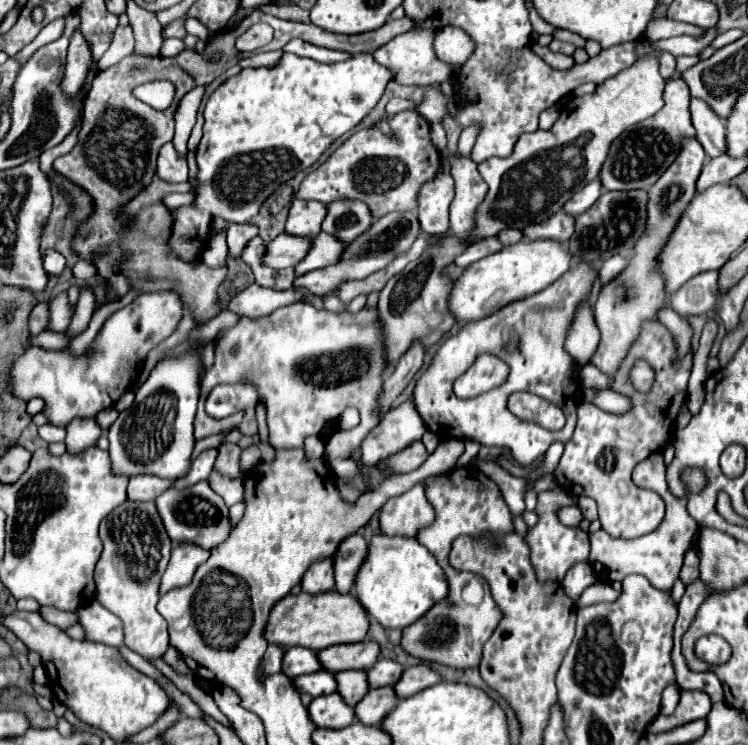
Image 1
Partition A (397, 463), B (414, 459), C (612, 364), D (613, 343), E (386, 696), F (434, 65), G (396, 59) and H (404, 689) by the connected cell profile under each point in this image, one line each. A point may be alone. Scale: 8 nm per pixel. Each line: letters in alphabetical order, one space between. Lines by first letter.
A B
C D
E
F G
H

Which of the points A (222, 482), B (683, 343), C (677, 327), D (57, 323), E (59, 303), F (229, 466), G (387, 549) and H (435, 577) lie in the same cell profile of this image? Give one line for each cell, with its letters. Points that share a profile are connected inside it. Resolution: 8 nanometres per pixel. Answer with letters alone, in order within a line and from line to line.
A
B C
D E
F
G H

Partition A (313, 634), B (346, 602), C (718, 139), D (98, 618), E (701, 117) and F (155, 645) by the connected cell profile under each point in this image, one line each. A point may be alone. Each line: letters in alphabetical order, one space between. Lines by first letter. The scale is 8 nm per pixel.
A B
C E
D
F

